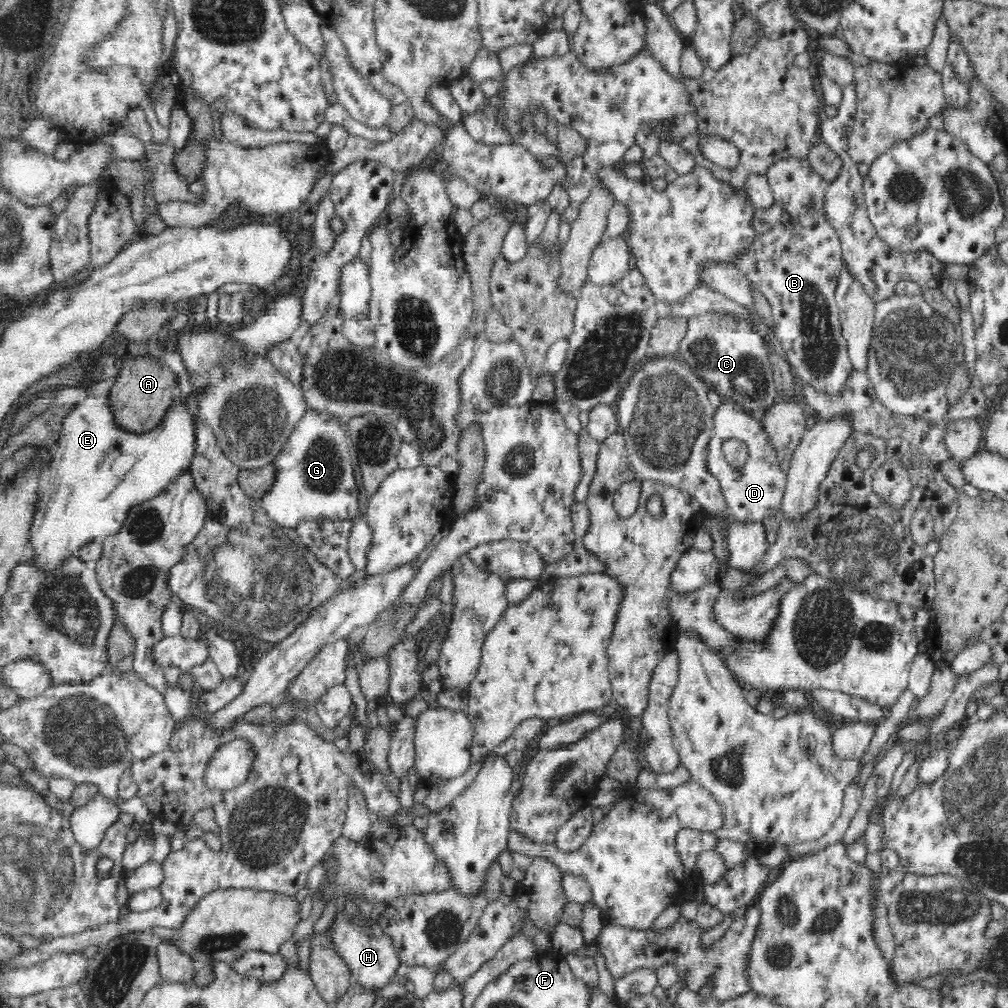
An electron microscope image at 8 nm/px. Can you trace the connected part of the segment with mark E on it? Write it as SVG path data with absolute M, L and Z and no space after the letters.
M98 380L86 386L84 400L66 408L62 430L46 471L41 499L31 526L31 543L41 566L58 566L66 556L76 554L78 546L82 546L84 542L116 534L126 518L126 512L172 486L176 478L188 472L194 455L194 407L188 411L186 406L177 406L175 409L172 406L156 430L143 434L134 433L118 425L111 388L109 392L96 396L92 388L94 384L98 384Z

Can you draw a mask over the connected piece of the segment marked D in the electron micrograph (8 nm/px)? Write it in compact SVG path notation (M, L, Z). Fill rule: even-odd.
M723 399L719 406L713 408L711 420L713 426L710 441L704 448L705 468L715 480L718 480L735 520L762 523L764 518L778 515L786 489L786 473L778 467L774 448L769 444L766 434L762 431L757 415L746 411L732 401ZM727 439L741 439L748 443L749 459L740 470L736 470L725 460L722 442Z

